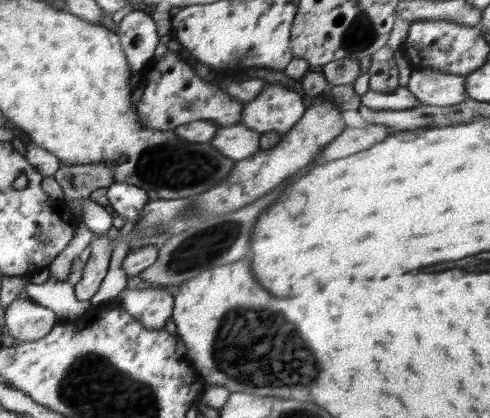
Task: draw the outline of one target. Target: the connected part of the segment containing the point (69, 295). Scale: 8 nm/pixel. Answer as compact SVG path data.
M52 277L42 284L27 283L20 298L27 297L41 306L45 306L53 310L59 320L74 319L79 314L83 314L91 305L89 300L79 300L74 291L75 285L70 284L66 279Z

